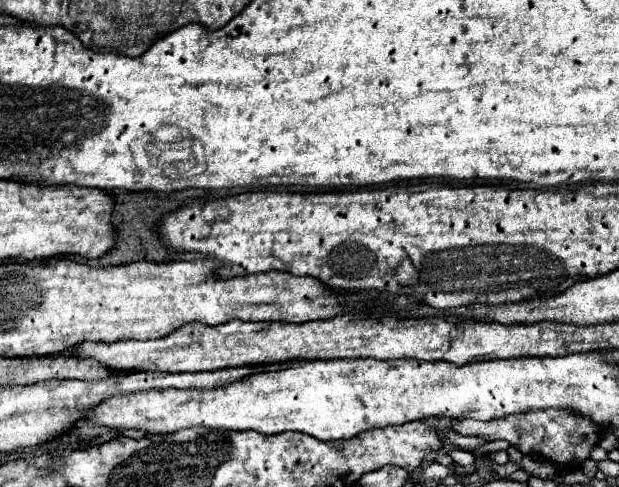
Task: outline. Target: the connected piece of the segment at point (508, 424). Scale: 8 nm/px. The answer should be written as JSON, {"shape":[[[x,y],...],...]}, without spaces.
{"shape":[[[540,409],[540,411],[528,411],[524,415],[506,415],[494,421],[454,419],[452,429],[460,435],[482,437],[486,441],[504,439],[524,455],[536,455],[560,465],[566,465],[570,461],[584,463],[586,459],[590,459],[592,449],[600,441],[600,425],[596,425],[592,419],[572,409]]]}

